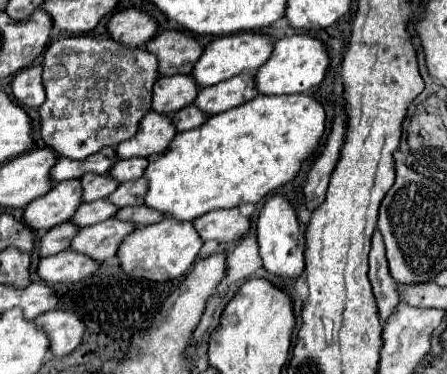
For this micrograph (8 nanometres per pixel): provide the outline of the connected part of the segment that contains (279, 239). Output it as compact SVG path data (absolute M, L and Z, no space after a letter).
M271 195L261 207L257 219L257 245L263 255L263 267L269 273L275 273L283 279L299 277L303 271L303 253L305 253L305 235L299 231L299 221L293 211L291 201L285 195Z

